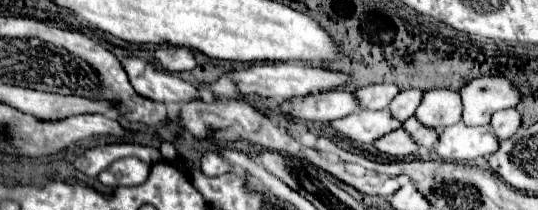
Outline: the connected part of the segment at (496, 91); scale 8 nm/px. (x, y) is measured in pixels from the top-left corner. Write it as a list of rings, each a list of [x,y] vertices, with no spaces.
[[[476,78],[472,84],[460,90],[464,104],[464,124],[482,126],[490,122],[490,116],[504,108],[514,108],[520,102],[520,94],[506,78]]]

